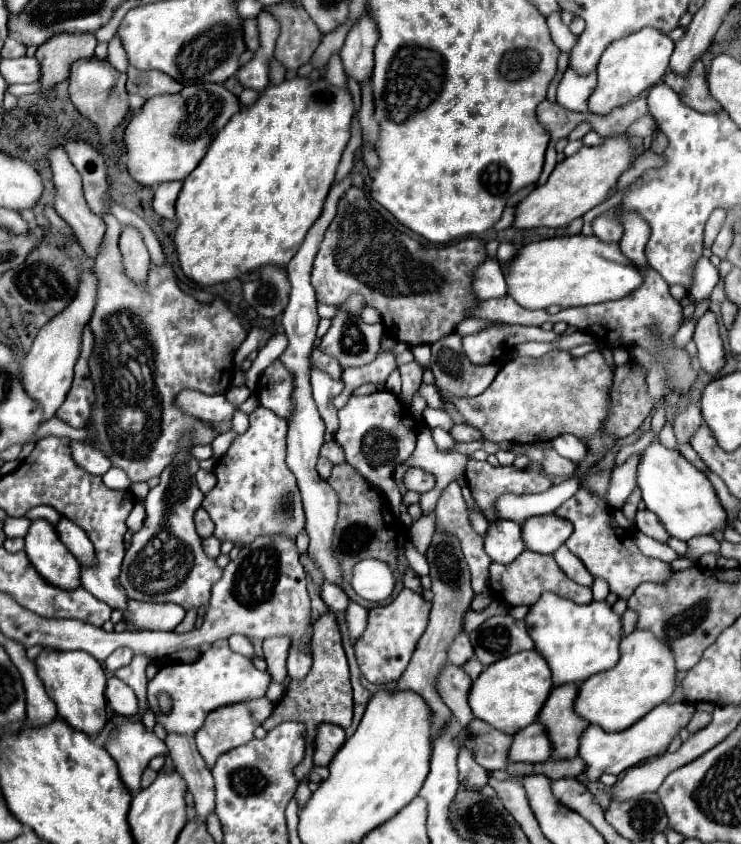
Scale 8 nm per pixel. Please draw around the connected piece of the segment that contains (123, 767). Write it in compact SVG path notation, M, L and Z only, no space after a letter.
M116 715L118 729L110 737L106 751L116 759L120 779L130 793L140 791L140 779L150 759L168 755L168 747L164 741L144 729L142 723L130 723L128 719Z

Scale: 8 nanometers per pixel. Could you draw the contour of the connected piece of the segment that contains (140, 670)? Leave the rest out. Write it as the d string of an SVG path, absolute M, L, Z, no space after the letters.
M136 655L130 665L122 667L118 673L114 673L118 679L122 679L126 685L130 685L134 689L136 697L138 697L138 707L140 709L138 709L136 715L128 717L130 721L142 721L142 715L148 709L146 707L146 683L148 683L148 679L146 679L146 673L144 673L146 665L148 665L148 659L144 655Z

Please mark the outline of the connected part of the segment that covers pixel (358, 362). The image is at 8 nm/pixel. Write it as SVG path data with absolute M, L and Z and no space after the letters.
M360 293L348 295L348 299L340 305L336 305L336 315L332 317L332 325L328 333L322 337L320 349L328 355L334 355L342 367L362 367L366 363L372 363L380 351L380 337L384 333L382 325L366 325L360 319L360 311L366 307L364 297Z

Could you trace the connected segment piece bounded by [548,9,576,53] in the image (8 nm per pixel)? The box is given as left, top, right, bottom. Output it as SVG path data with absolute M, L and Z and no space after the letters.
M556 9L556 11L548 17L548 27L550 27L550 33L552 33L554 43L556 43L562 51L570 53L570 49L572 49L574 43L576 43L576 35L572 35L570 29L568 29L568 25L562 23L560 13L562 13L562 9Z

